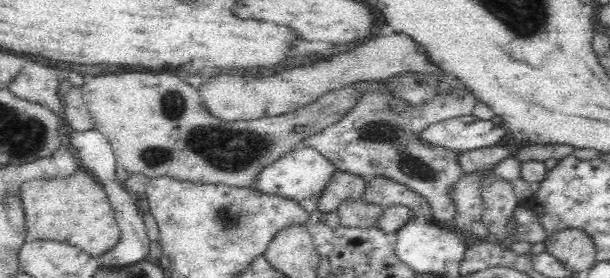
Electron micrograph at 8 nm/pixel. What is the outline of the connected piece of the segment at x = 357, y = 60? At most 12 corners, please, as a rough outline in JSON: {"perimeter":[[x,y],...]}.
{"perimeter":[[399,32],[271,77],[207,79],[226,122],[298,110],[351,83],[445,73]]}

